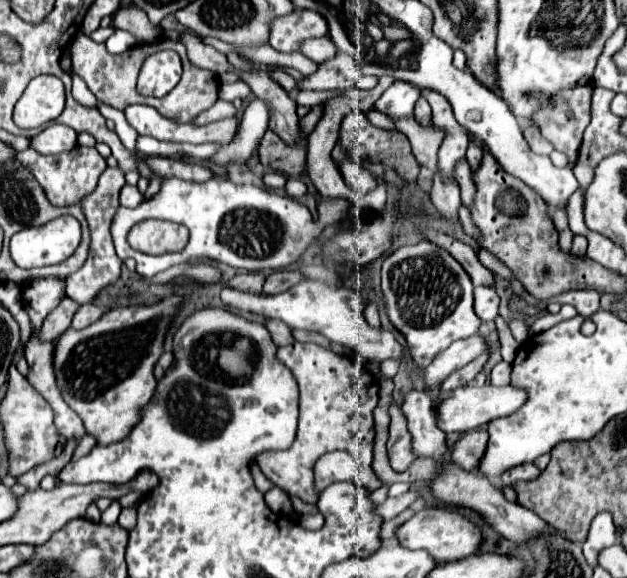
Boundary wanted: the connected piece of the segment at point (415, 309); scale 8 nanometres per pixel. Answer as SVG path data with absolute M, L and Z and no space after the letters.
M434 242L400 246L382 262L382 292L392 326L404 336L412 360L426 368L452 342L470 338L480 328L474 314L474 294L464 268Z

